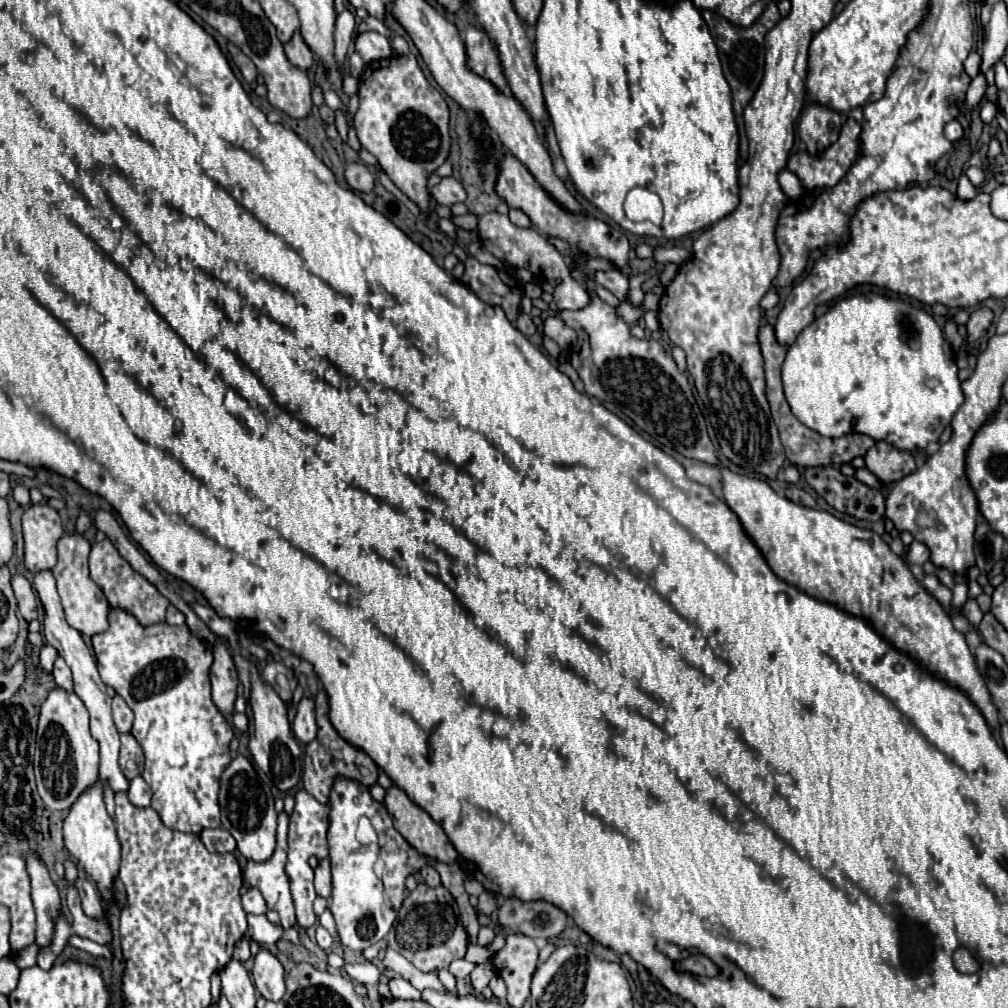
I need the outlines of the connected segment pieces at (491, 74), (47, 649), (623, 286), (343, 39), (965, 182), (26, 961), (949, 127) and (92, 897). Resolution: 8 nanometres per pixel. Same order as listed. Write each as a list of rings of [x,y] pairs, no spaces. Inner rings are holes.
[[[471,25],[465,37],[465,47],[467,47],[467,67],[471,67],[475,75],[493,83],[499,91],[509,91],[507,79],[503,77],[503,71],[499,65],[497,51],[491,39],[485,35],[485,31]]]
[[[45,645],[45,647],[41,649],[41,653],[39,653],[39,667],[41,667],[41,671],[49,673],[49,671],[51,671],[51,667],[53,667],[53,661],[55,661],[55,657],[57,657],[57,651],[55,651],[55,647],[51,647],[51,645]]]
[[[609,269],[609,271],[595,271],[593,279],[603,285],[605,289],[609,289],[619,301],[627,301],[627,289],[629,289],[629,279],[625,275],[621,275],[617,269]]]
[[[343,9],[337,15],[337,25],[335,25],[335,57],[339,63],[339,69],[343,65],[343,57],[347,53],[347,47],[351,43],[351,37],[355,33],[355,15],[351,9]]]
[[[963,173],[958,180],[957,187],[957,195],[961,197],[961,199],[971,199],[971,197],[975,197],[975,193],[977,193],[977,189],[973,187],[973,183],[967,179],[967,175]]]
[[[29,945],[25,947],[23,951],[19,951],[13,961],[19,969],[27,969],[27,967],[33,967],[35,965],[35,959],[37,959],[37,953],[39,953],[39,947],[37,945]]]
[[[951,121],[951,123],[945,125],[945,137],[949,141],[959,141],[963,135],[965,135],[965,131],[963,131],[963,127],[961,127],[959,121]]]
[[[77,877],[73,885],[79,891],[79,897],[81,897],[81,905],[83,905],[85,915],[95,917],[95,919],[103,919],[103,903],[101,903],[101,897],[97,895],[93,883],[89,879]]]

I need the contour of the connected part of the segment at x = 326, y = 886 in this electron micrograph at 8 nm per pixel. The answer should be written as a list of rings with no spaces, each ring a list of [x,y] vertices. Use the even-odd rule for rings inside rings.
[[[319,859],[315,867],[315,891],[321,897],[331,897],[331,867],[329,859]]]

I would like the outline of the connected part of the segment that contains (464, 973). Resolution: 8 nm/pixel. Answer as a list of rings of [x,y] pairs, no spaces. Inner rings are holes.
[[[457,959],[450,964],[449,971],[456,977],[456,979],[463,979],[469,976],[474,967],[474,964],[464,961],[464,959]]]

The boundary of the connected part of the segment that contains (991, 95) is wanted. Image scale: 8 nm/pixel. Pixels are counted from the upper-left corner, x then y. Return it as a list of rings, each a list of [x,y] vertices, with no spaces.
[[[994,66],[991,67],[987,73],[986,73],[986,80],[987,80],[987,89],[985,92],[985,96],[988,101],[991,101],[993,103],[996,103],[997,101],[997,88],[995,85],[995,72],[994,72]]]

